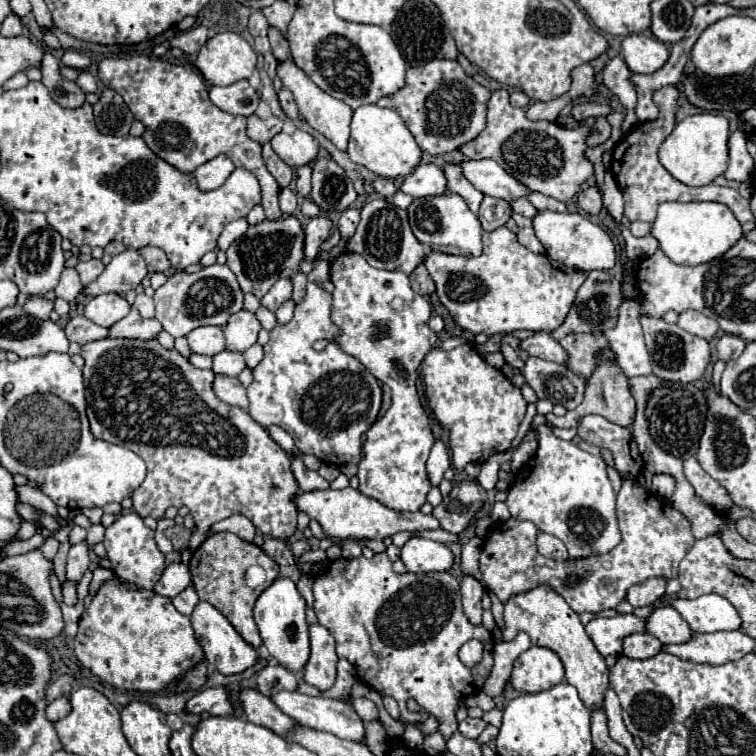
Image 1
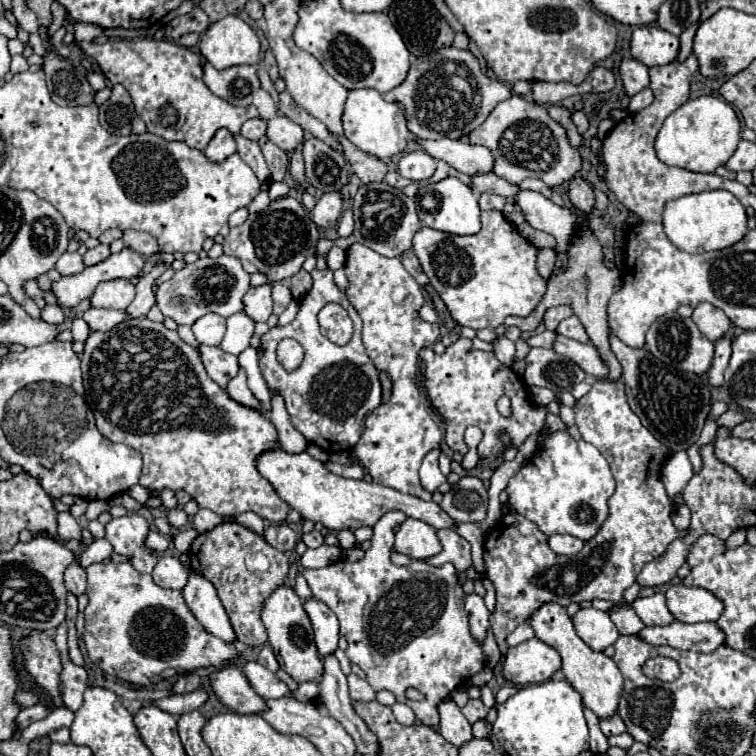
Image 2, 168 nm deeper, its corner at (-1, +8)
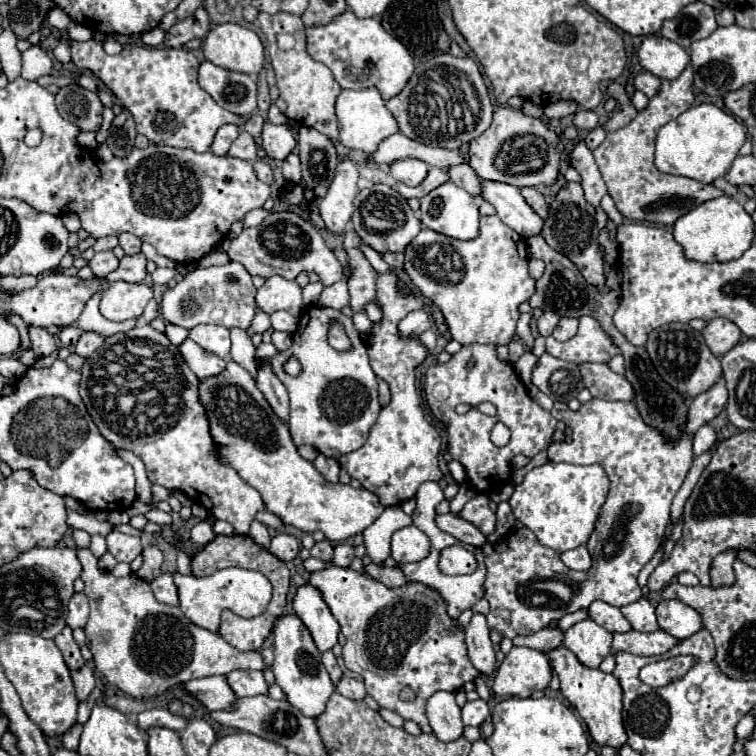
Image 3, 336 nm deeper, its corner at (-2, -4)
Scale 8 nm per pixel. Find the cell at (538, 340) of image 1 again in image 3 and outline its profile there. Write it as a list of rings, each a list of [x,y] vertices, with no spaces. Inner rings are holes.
[[[579,364],[583,384],[593,394],[593,398],[603,400],[625,400],[631,402],[635,398],[631,382],[615,374],[607,364]]]

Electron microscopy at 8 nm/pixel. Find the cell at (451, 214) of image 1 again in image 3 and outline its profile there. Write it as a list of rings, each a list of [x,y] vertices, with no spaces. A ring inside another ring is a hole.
[[[445,182],[421,198],[421,224],[451,238],[473,240],[479,232],[477,198]]]

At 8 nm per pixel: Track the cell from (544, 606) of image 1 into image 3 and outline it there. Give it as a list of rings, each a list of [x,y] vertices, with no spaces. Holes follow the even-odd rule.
[[[563,646],[551,650],[547,656],[553,662],[553,668],[557,670],[561,678],[561,694],[569,700],[569,704],[583,718],[583,722],[589,728],[591,738],[599,746],[613,746],[615,750],[619,750],[627,742],[627,734],[625,734],[623,718],[621,718],[623,706],[621,706],[621,686],[617,684],[617,678],[613,674],[605,674],[601,670],[591,670],[583,666],[575,658],[575,654]]]

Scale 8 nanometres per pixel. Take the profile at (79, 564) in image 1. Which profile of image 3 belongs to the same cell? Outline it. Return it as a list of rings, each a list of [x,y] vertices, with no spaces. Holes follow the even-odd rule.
[[[81,592],[81,594],[75,594],[69,602],[69,614],[67,614],[67,626],[69,628],[83,628],[87,624],[87,618],[89,618],[89,602],[87,602],[87,596]]]

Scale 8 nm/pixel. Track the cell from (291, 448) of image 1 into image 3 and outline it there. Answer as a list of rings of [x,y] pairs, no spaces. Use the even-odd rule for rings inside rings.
[[[231,328],[231,358],[237,360],[237,364],[241,364],[245,370],[249,370],[253,376],[257,372],[257,364],[255,364],[255,346],[249,338],[249,334],[241,328]]]

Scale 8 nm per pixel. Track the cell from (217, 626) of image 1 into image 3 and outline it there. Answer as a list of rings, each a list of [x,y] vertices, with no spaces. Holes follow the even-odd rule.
[[[223,568],[209,576],[197,578],[193,574],[185,576],[179,572],[173,572],[173,580],[179,592],[179,606],[183,614],[197,626],[215,630],[219,628],[219,616],[227,608],[237,616],[243,618],[255,618],[261,612],[265,612],[269,600],[271,600],[271,582],[257,570],[245,570],[245,568]]]

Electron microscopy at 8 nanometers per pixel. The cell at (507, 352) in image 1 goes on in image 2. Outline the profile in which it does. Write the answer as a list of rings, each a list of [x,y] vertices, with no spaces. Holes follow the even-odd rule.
[[[546,330],[546,332],[542,332],[542,334],[536,334],[536,336],[528,338],[528,340],[526,340],[526,344],[528,344],[528,346],[542,346],[542,348],[550,348],[550,346],[552,346],[554,336],[556,336],[556,332]]]

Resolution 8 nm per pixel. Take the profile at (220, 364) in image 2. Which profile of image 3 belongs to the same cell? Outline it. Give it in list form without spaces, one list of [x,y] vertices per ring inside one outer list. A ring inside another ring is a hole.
[[[189,338],[183,340],[177,348],[179,348],[185,364],[195,372],[197,378],[215,376],[217,372],[221,372],[221,368],[225,368],[225,360],[221,360],[219,356],[213,356],[211,352],[203,350],[199,344],[195,344]]]

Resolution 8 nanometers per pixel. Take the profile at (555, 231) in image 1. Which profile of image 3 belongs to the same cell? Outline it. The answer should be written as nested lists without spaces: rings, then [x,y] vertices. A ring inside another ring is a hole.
[[[481,180],[481,198],[487,200],[497,210],[497,216],[517,234],[529,238],[541,232],[543,218],[539,218],[529,208],[529,204],[525,204],[525,198],[521,196],[517,186],[505,182]]]

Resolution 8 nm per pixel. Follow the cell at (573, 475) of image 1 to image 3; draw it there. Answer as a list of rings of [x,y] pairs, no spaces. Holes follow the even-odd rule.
[[[547,462],[527,472],[525,480],[515,488],[509,504],[515,518],[535,532],[537,540],[557,552],[573,550],[587,544],[599,510],[609,492],[609,478],[599,464],[577,466],[577,464],[555,464]]]

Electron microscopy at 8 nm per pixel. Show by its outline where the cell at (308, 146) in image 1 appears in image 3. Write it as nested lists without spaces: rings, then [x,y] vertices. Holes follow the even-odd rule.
[[[265,122],[263,124],[263,130],[261,130],[261,148],[265,150],[267,158],[271,160],[285,160],[285,156],[289,152],[293,152],[297,146],[291,130],[281,124],[281,126],[275,126],[271,122]]]

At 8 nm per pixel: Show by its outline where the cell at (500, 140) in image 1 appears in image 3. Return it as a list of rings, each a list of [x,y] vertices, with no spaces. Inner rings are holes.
[[[499,106],[493,114],[491,126],[469,142],[469,166],[485,180],[501,180],[513,186],[553,184],[559,174],[563,144],[559,136],[541,120],[523,114],[521,110]]]

